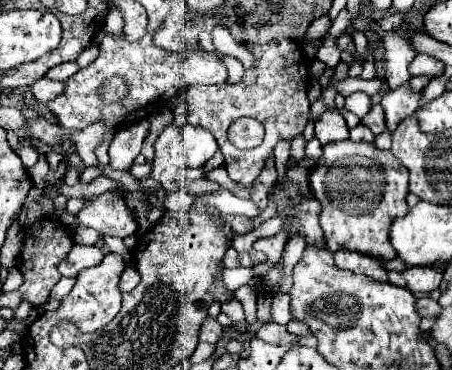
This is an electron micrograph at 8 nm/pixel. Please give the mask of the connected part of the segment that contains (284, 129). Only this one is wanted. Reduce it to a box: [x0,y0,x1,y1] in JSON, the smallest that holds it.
[186,39,310,185]

